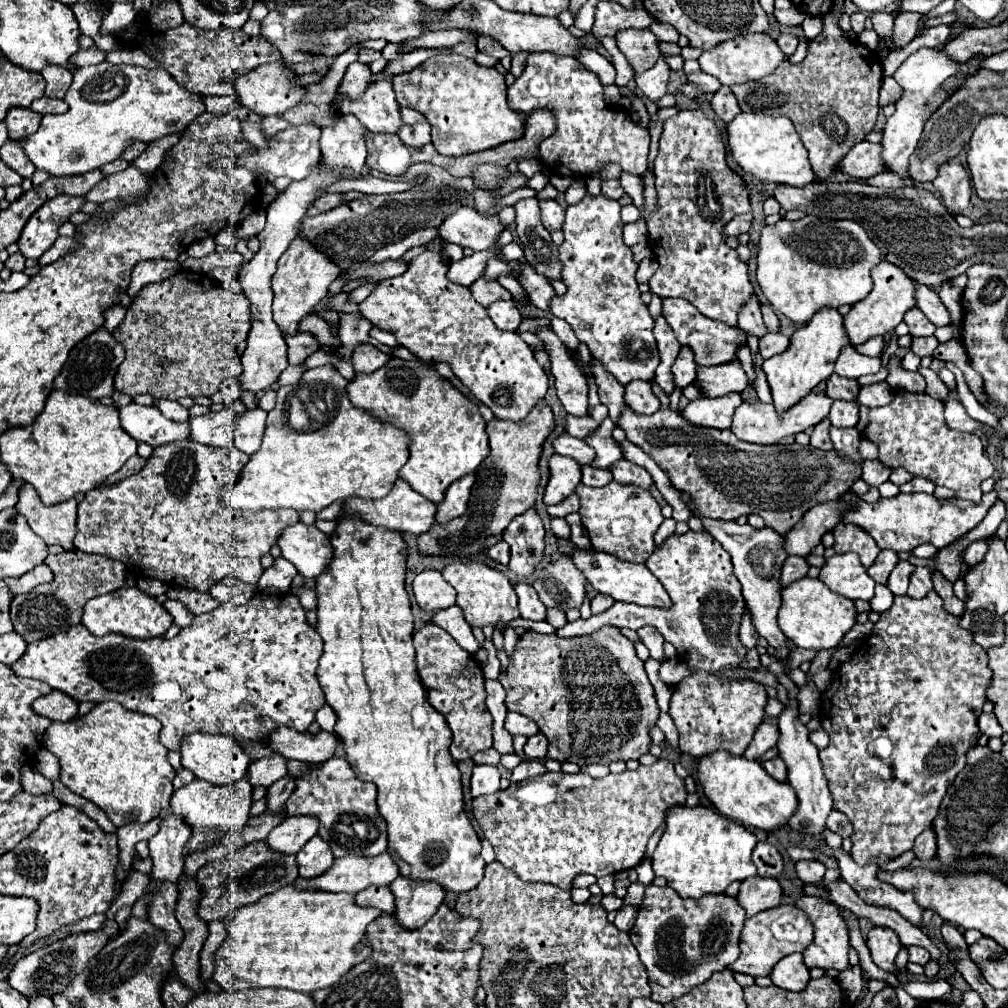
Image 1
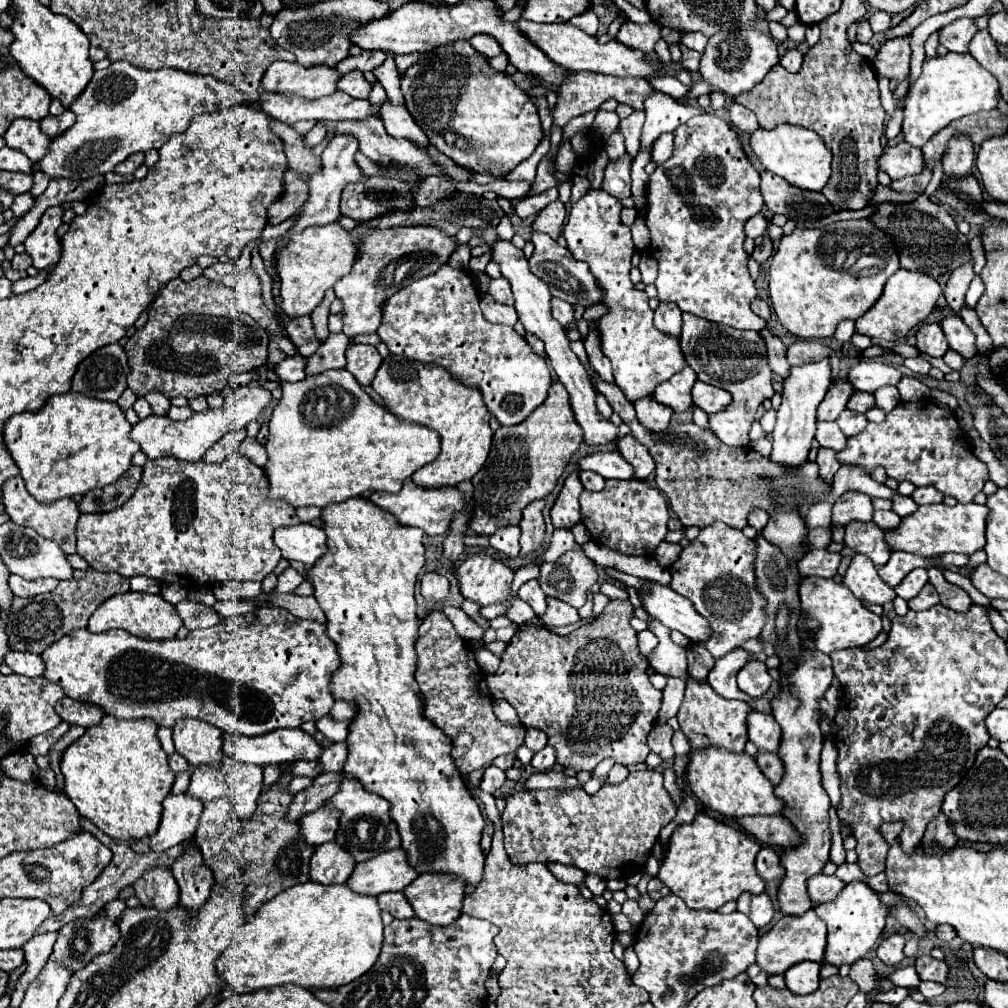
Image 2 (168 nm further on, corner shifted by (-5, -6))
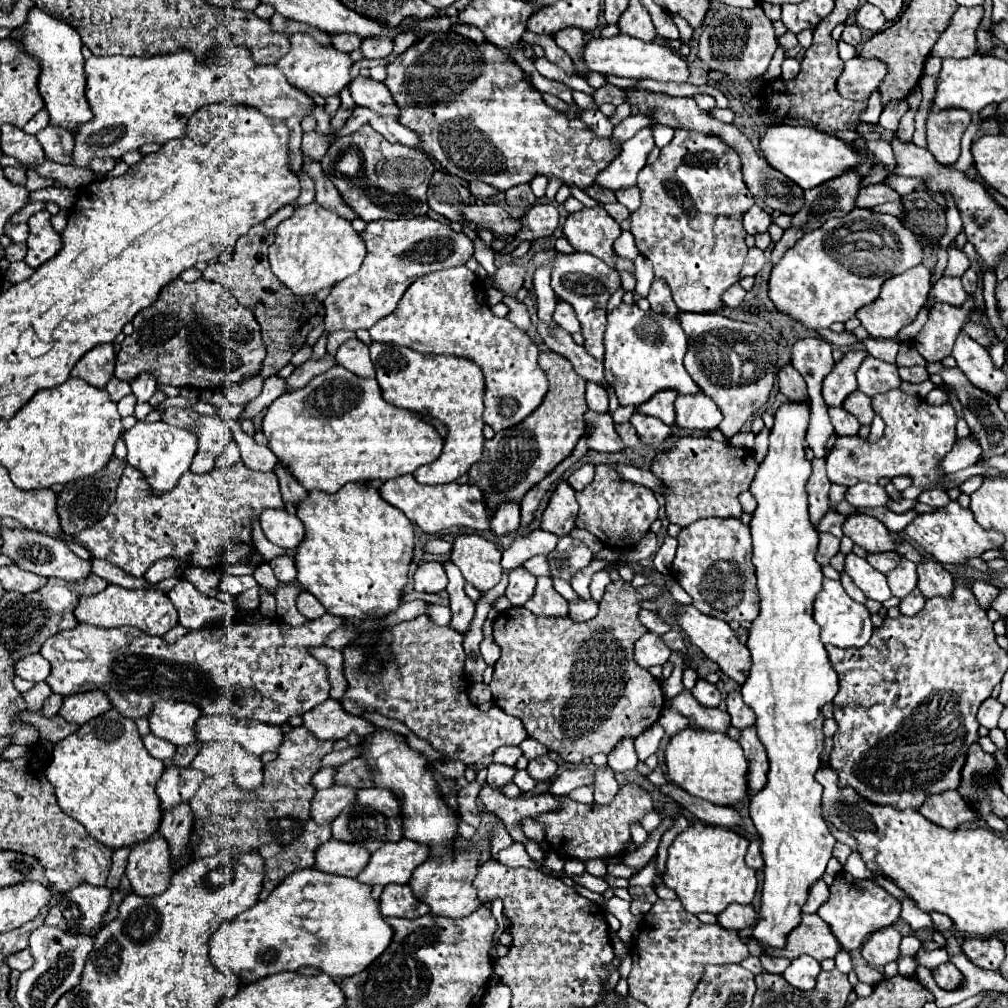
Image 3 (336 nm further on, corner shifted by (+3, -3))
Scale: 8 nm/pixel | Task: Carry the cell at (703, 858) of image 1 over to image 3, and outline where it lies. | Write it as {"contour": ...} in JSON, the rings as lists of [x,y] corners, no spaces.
{"contour":[[[694,823],[668,847],[664,885],[674,889],[682,905],[694,915],[704,911],[718,915],[730,903],[750,905],[756,895],[758,879],[756,871],[744,863],[746,849],[748,839],[744,839],[740,833],[724,827]]]}

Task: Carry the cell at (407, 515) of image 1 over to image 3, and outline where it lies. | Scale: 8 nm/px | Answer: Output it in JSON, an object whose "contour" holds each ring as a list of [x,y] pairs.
{"contour":[[[402,475],[398,479],[386,481],[380,487],[380,495],[394,507],[398,507],[414,525],[418,525],[424,533],[438,533],[450,527],[470,527],[474,531],[486,531],[496,511],[490,511],[488,503],[484,501],[484,493],[478,485],[422,485],[412,475]]]}

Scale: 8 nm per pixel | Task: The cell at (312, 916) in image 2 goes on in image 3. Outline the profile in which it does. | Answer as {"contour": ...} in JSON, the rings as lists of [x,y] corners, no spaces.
{"contour":[[[300,869],[288,875],[264,901],[238,915],[234,921],[220,925],[208,939],[210,961],[220,971],[236,973],[244,983],[256,981],[282,971],[296,971],[302,965],[314,965],[332,977],[350,977],[364,971],[380,957],[394,937],[394,929],[386,923],[378,901],[372,897],[372,887],[358,879],[324,873],[318,869]]]}

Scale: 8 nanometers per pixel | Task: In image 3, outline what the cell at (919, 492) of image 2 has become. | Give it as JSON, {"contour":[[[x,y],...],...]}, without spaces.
{"contour":[[[934,487],[934,489],[930,489],[930,491],[924,491],[924,493],[918,497],[918,501],[920,501],[920,503],[928,503],[928,505],[932,505],[932,507],[944,507],[944,505],[948,505],[952,499],[948,497],[946,489]]]}

